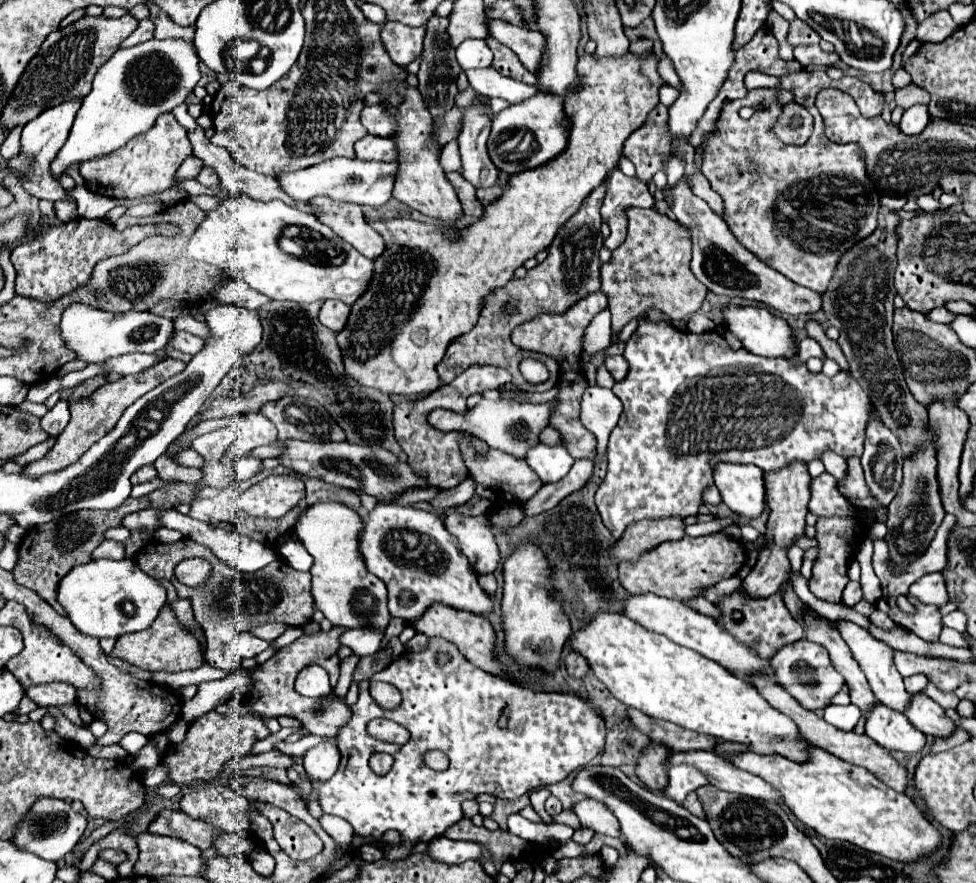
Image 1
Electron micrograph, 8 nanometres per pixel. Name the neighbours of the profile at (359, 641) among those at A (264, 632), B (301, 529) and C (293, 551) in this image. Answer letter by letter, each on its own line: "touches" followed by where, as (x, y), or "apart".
A: apart
B: touches (365, 628)
C: apart

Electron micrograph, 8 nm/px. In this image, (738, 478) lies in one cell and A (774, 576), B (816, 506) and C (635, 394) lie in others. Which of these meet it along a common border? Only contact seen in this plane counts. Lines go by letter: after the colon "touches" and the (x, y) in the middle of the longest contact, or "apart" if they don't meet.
A: touches (765, 488)
B: apart
C: touches (734, 463)

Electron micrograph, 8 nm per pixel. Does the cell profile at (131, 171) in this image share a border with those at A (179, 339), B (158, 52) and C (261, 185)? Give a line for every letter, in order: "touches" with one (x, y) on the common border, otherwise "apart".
A: apart
B: touches (127, 141)
C: touches (190, 143)

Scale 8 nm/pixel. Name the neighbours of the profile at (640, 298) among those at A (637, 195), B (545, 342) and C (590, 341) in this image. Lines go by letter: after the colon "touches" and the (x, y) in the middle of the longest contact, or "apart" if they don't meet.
A: touches (627, 221)
B: touches (606, 296)
C: touches (610, 322)

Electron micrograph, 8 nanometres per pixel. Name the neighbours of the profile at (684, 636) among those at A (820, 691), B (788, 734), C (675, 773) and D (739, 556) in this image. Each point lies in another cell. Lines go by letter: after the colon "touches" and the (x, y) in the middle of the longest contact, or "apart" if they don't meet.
A: touches (771, 667)
B: touches (683, 646)
C: apart
D: touches (655, 594)

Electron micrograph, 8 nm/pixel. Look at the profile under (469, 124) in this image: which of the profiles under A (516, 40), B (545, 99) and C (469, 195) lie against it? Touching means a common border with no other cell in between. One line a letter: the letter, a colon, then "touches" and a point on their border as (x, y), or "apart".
A: apart
B: touches (487, 149)
C: touches (468, 181)

